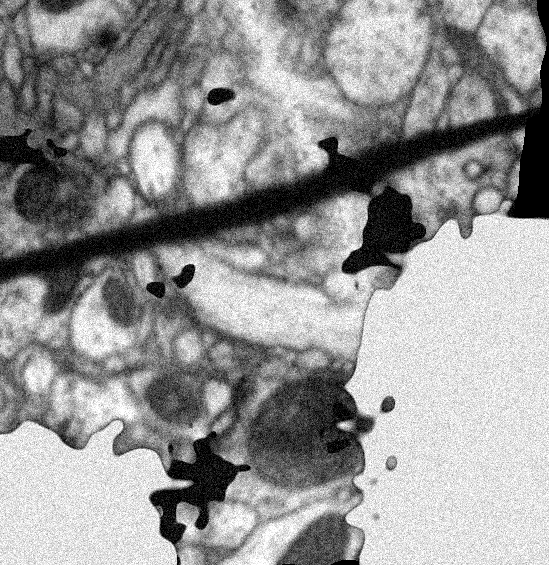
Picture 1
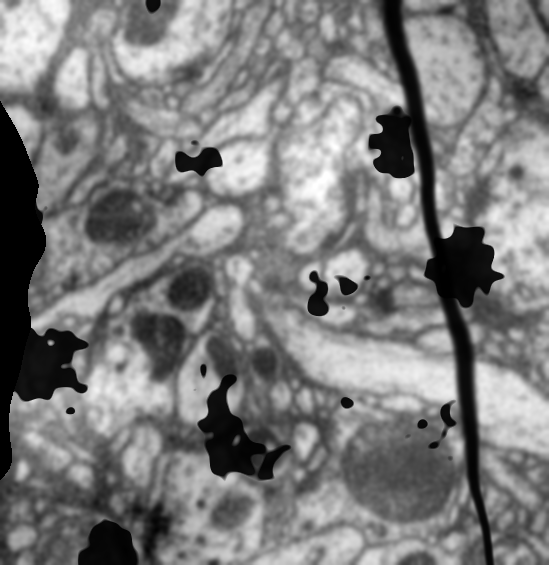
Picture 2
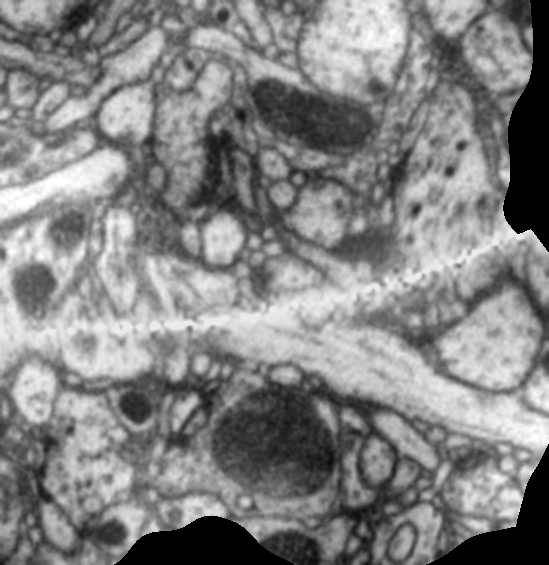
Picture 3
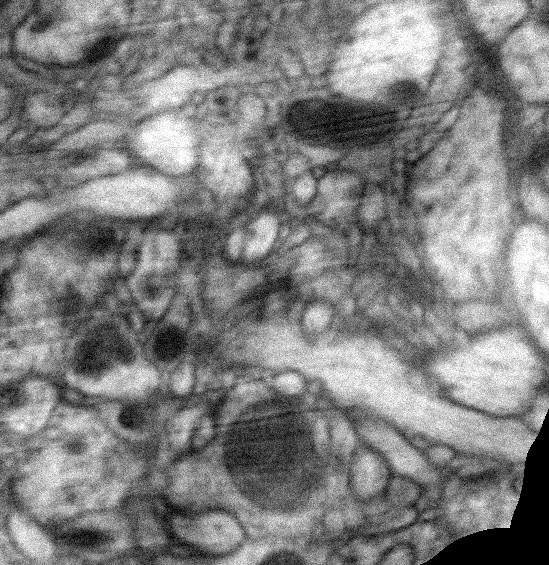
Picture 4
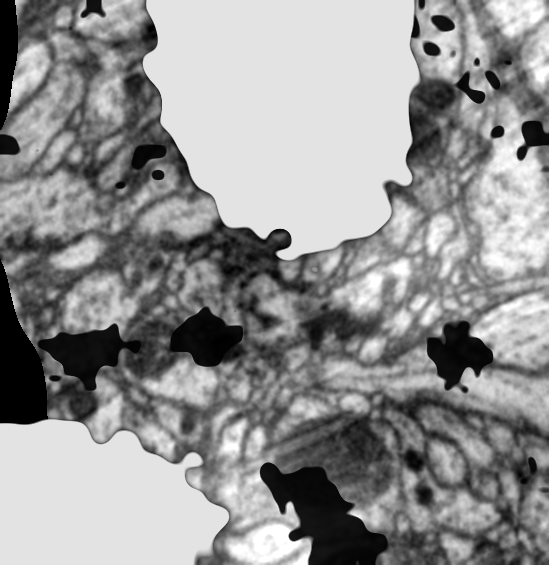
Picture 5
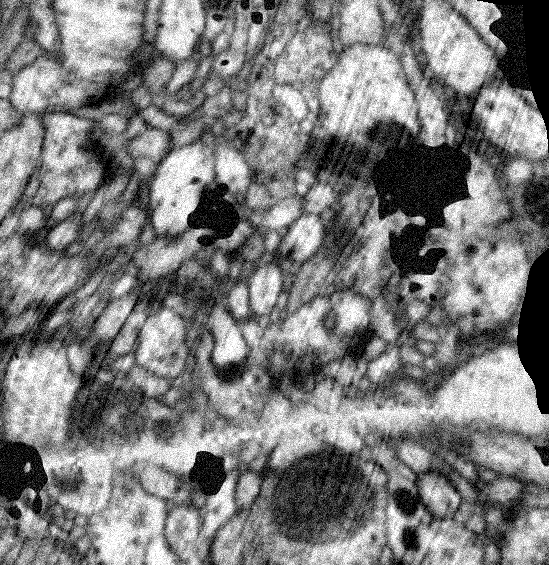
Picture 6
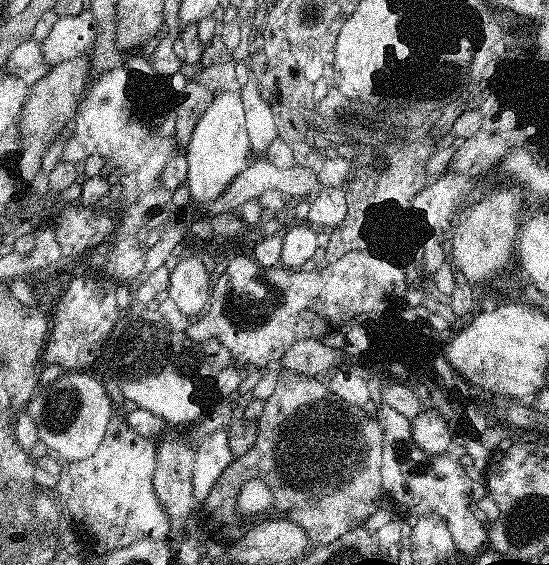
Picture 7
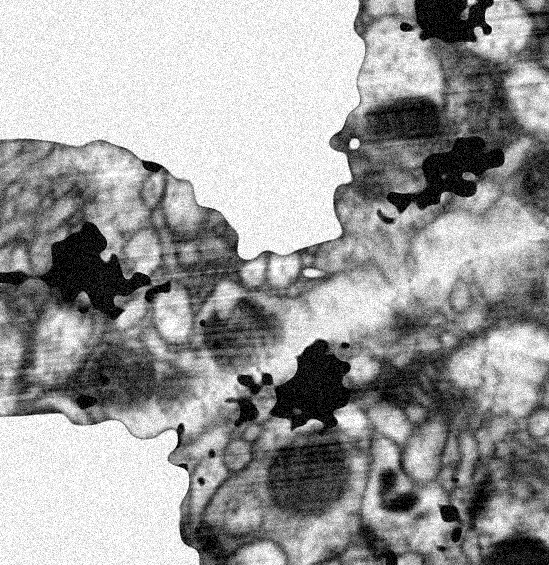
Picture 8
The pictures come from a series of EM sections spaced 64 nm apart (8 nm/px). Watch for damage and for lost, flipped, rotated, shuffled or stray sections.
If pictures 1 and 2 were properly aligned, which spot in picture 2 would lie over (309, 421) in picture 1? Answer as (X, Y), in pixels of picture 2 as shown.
(402, 460)

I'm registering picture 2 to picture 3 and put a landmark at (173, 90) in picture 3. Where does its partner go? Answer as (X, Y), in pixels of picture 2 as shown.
(303, 131)

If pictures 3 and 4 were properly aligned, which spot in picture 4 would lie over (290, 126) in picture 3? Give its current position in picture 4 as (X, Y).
(316, 132)

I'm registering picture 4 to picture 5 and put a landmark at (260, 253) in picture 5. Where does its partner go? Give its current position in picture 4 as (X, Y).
(215, 232)

